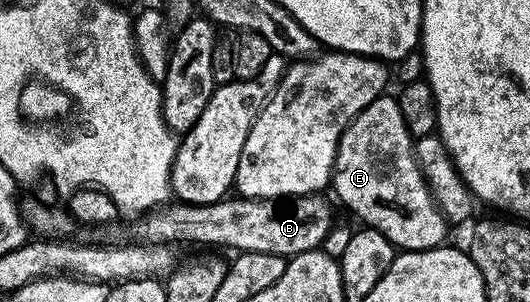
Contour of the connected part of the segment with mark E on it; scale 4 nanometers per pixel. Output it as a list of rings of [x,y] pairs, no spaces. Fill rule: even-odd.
[[[384,96],[373,100],[369,108],[361,111],[347,125],[339,138],[331,186],[336,196],[363,221],[360,223],[364,227],[381,232],[400,251],[432,250],[448,241],[449,223],[440,212],[419,170],[411,133],[409,128],[405,128],[405,120],[401,120],[401,108],[394,97]]]

